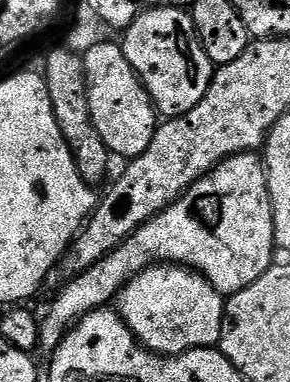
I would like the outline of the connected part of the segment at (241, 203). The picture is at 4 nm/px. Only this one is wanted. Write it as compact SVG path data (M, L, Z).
M257 152L248 154L232 154L209 173L199 179L179 200L175 200L164 212L157 214L147 224L143 224L129 236L126 242L116 246L108 256L99 260L90 270L82 270L80 274L70 277L56 291L53 303L49 306L41 323L40 349L52 352L59 348L71 327L93 310L108 307L120 294L121 289L131 281L136 274L143 272L148 266L158 264L176 264L188 266L189 269L202 274L208 282L223 296L228 296L255 284L263 272L274 265L273 250L273 205L269 199L269 177L265 175L265 164L262 155Z

